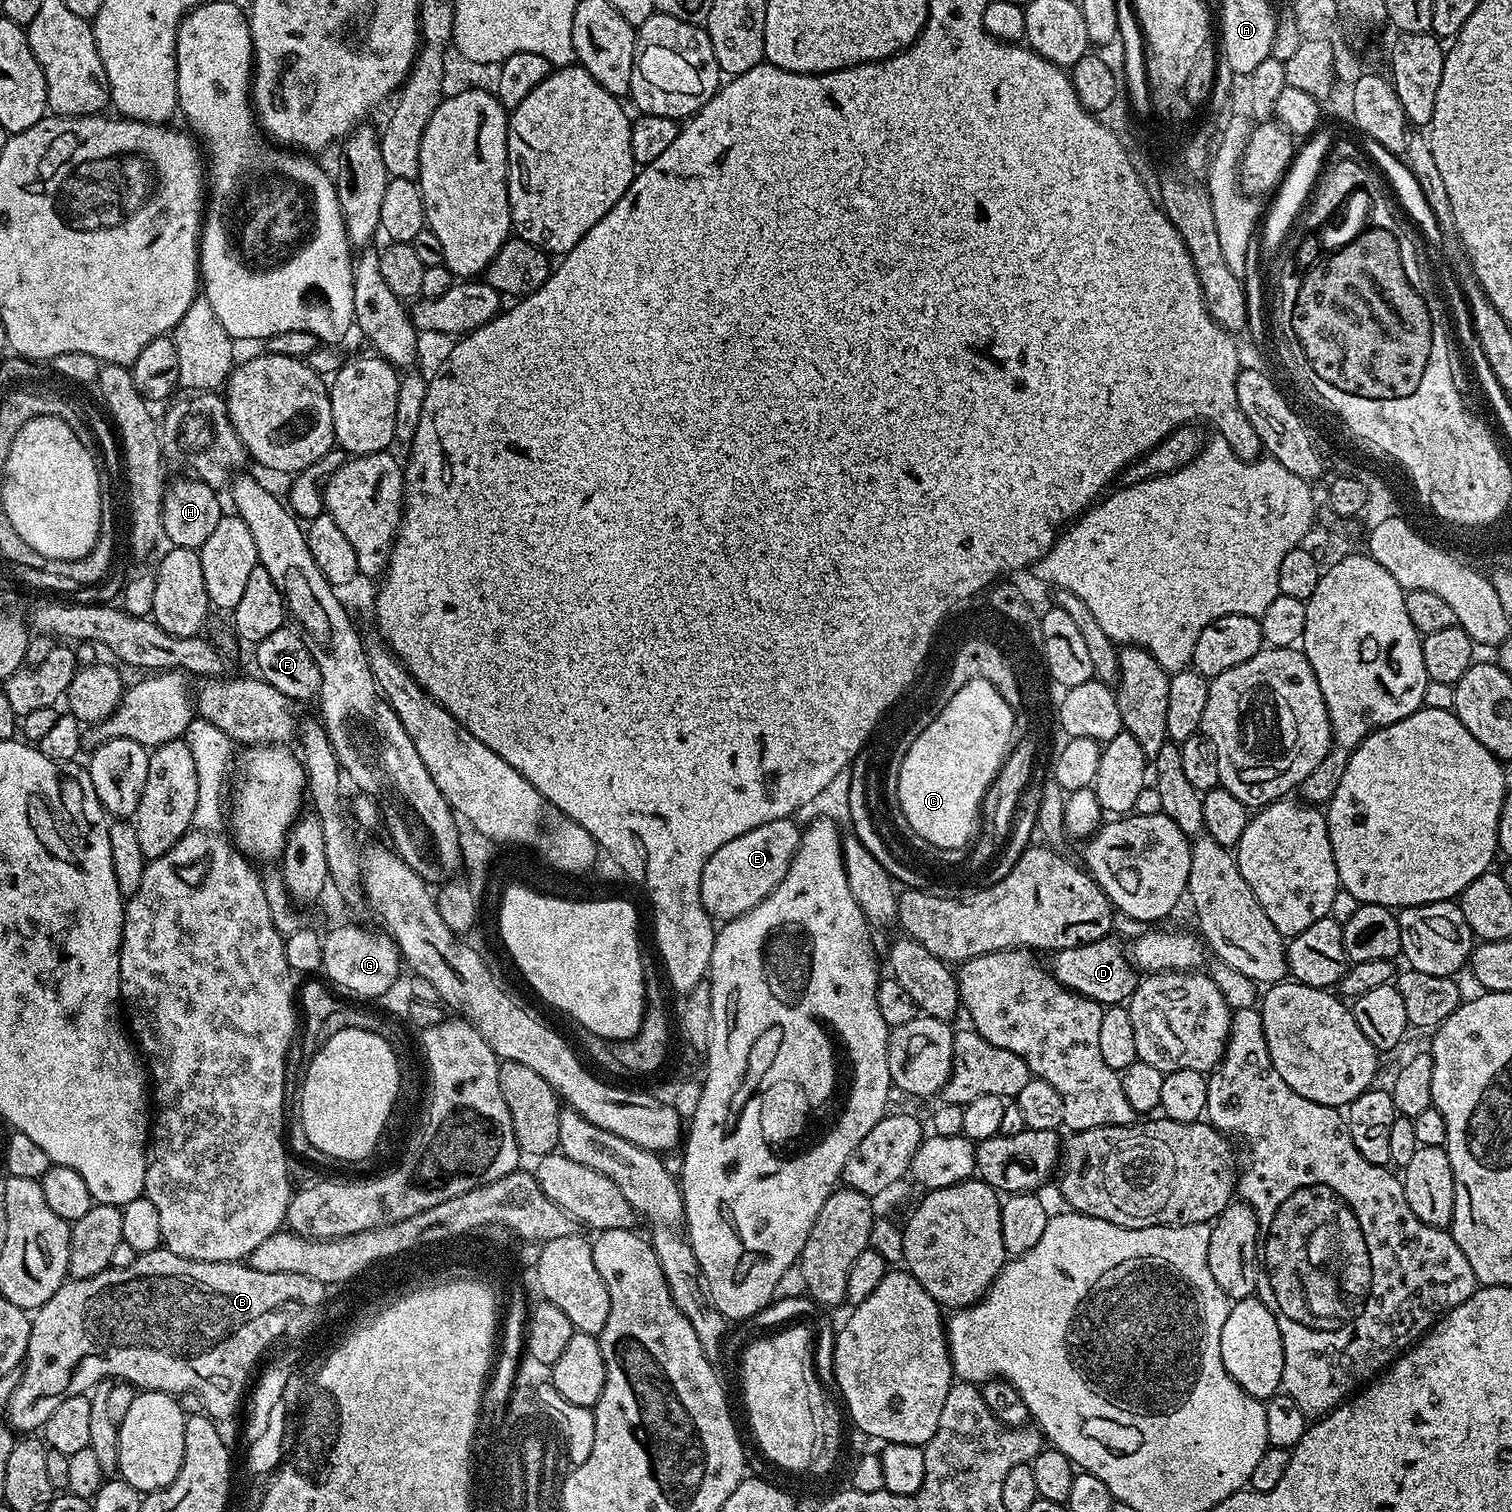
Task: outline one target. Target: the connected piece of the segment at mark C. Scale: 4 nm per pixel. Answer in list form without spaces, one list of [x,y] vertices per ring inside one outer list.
[[[970,681],[950,698],[942,712],[914,739],[898,774],[897,797],[902,814],[914,831],[924,832],[934,844],[964,844],[964,836],[972,832],[972,816],[976,816],[980,792],[992,787],[996,773],[1013,747],[1016,717],[1017,713],[988,681]]]

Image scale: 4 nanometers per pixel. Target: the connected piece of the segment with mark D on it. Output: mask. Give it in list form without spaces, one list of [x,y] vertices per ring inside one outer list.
[[[1113,938],[1090,942],[1086,946],[1074,946],[1051,957],[1050,971],[1064,988],[1089,996],[1101,1006],[1120,1006],[1132,999],[1132,991],[1138,983],[1138,972],[1129,953]]]

